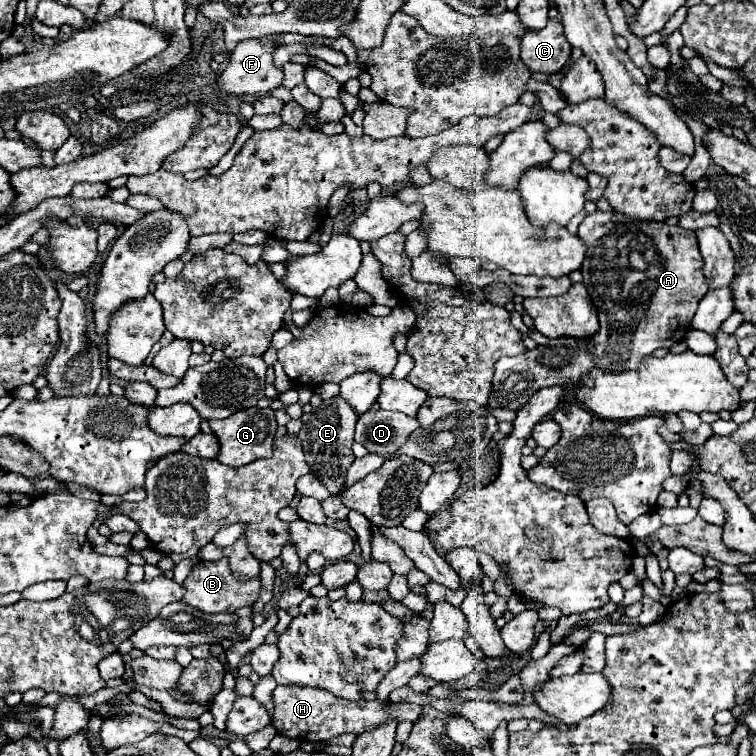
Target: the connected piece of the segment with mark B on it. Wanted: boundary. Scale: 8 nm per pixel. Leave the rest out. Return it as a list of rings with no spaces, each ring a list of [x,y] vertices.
[[[220,558],[216,562],[204,562],[200,560],[192,572],[188,574],[188,578],[184,580],[184,602],[190,604],[192,608],[198,608],[200,612],[234,612],[242,606],[254,606],[254,602],[260,598],[260,590],[262,590],[262,582],[258,576],[254,578],[236,578],[230,570],[228,558]]]

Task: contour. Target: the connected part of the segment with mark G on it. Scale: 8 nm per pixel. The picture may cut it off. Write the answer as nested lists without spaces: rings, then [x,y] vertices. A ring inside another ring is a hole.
[[[246,408],[242,412],[236,412],[234,416],[226,420],[210,420],[210,426],[220,442],[220,454],[218,462],[240,468],[246,466],[258,458],[270,458],[272,456],[272,432],[276,428],[274,422],[274,410],[272,408]]]

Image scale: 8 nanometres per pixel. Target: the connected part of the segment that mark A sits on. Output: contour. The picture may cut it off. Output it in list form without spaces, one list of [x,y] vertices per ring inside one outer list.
[[[594,212],[580,224],[578,236],[586,244],[586,258],[582,262],[584,286],[600,318],[600,330],[594,336],[594,348],[590,352],[600,368],[636,370],[640,360],[656,348],[670,348],[674,342],[684,340],[698,302],[708,292],[698,240],[692,230],[664,222],[630,220],[620,212]]]

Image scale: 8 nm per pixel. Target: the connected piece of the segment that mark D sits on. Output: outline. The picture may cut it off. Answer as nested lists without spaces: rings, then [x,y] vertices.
[[[364,412],[356,422],[356,436],[354,440],[360,442],[370,454],[394,454],[406,440],[410,432],[418,430],[418,420],[410,418],[402,412]]]

